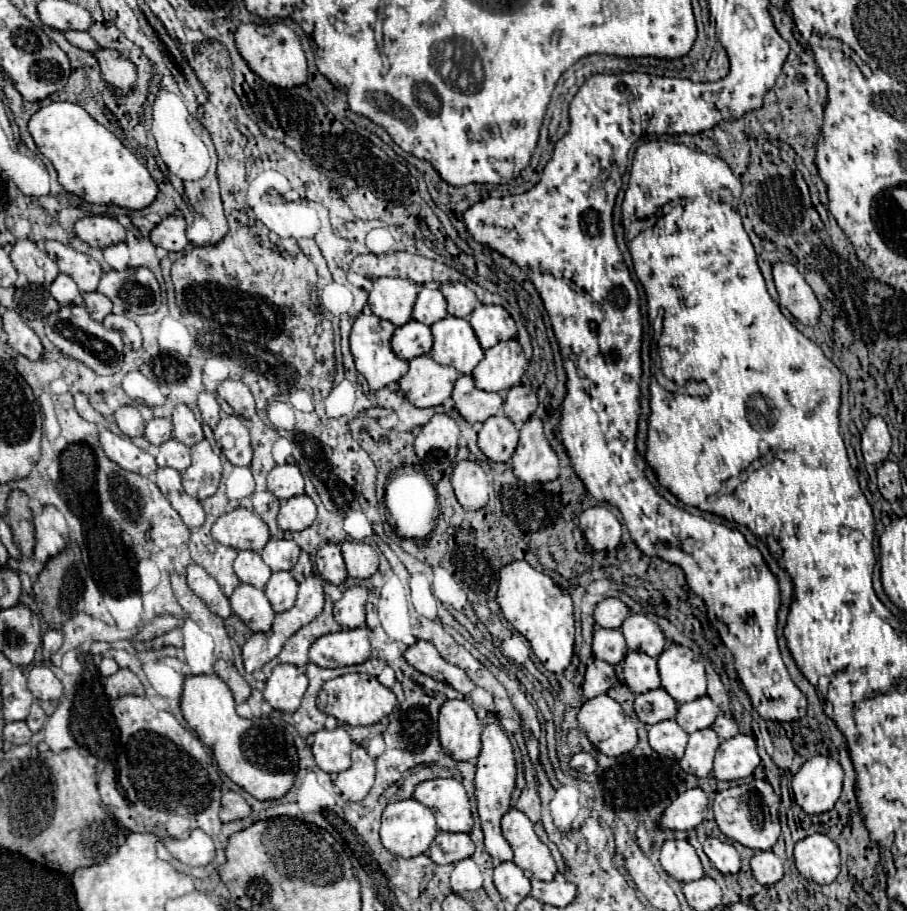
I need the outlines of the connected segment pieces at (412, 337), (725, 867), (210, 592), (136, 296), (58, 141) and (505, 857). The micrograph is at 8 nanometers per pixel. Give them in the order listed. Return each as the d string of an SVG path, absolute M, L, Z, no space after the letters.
M415 319L397 327L391 337L391 349L397 357L409 361L419 355L427 355L433 345L431 329Z
M707 837L703 843L703 851L709 857L711 865L715 869L719 869L723 875L731 875L731 873L737 873L741 869L739 853L731 843L723 843L719 839Z
M191 563L187 567L187 585L215 615L223 619L231 615L229 599L223 595L215 579L211 579L211 575L207 575L207 571L203 571L203 567L199 567L197 563Z
M147 267L103 273L97 291L129 313L153 313L161 305L159 283Z
M49 103L29 119L29 133L37 149L53 163L65 191L103 205L125 209L149 207L157 195L157 183L147 167L103 125L77 103Z
M497 723L485 725L481 733L483 749L477 759L477 775L475 775L475 787L477 787L477 811L481 819L481 827L485 833L485 849L491 857L501 859L501 861L511 861L513 851L505 837L501 835L501 817L509 811L509 801L511 793L515 789L515 759L513 759L513 747L509 737L505 735L505 729Z

